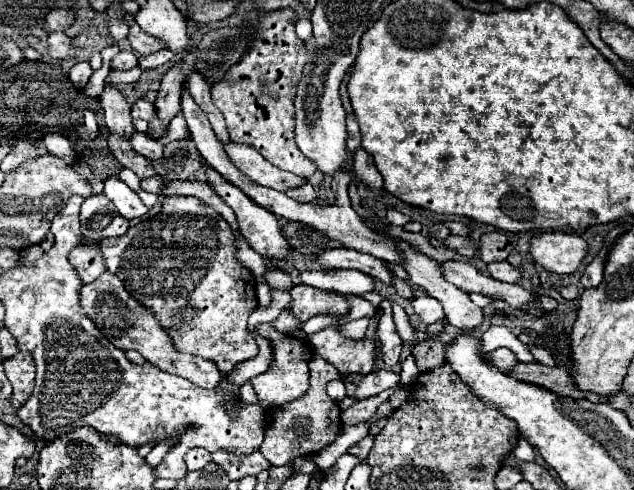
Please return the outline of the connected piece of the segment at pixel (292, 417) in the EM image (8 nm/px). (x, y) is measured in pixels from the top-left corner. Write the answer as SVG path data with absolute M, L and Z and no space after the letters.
M316 354L310 360L310 388L308 388L308 392L298 400L292 400L288 404L282 404L282 406L270 410L272 422L266 428L260 452L274 466L284 466L284 464L288 464L288 460L292 460L296 456L314 456L322 448L332 444L332 440L340 432L340 406L334 400L330 400L330 396L326 394L326 384L330 380L336 380L338 376L340 376L338 370Z

